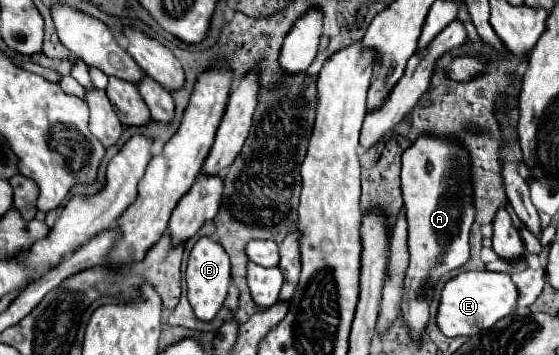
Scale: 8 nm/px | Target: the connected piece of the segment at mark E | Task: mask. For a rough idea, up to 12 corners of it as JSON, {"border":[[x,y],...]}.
{"border":[[464,271],[444,283],[436,325],[468,337],[514,313],[508,273]]}

